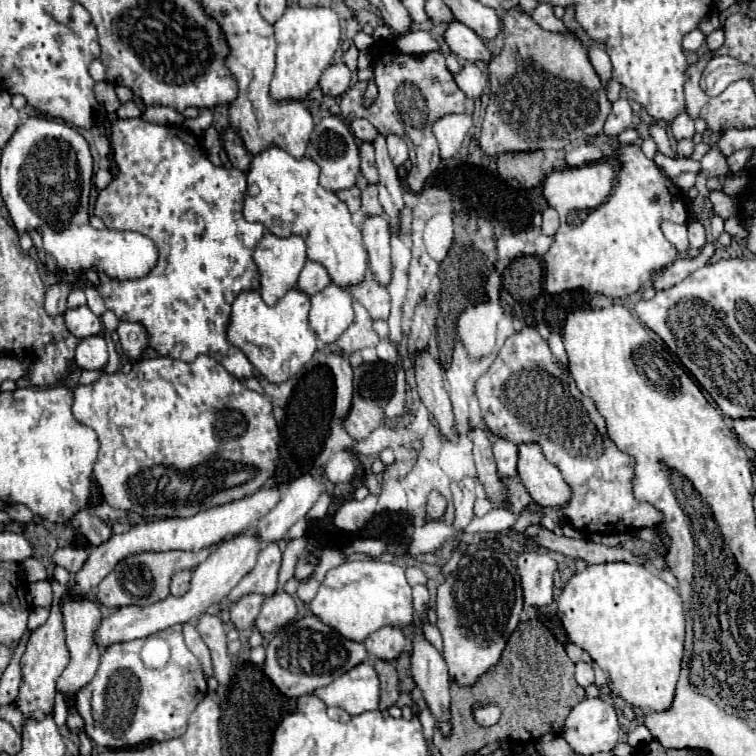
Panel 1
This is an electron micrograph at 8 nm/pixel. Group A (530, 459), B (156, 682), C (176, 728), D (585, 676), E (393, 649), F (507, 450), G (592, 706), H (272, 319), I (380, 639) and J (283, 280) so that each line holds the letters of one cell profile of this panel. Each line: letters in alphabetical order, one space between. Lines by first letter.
A
B C
D
E I
F
G
H
J

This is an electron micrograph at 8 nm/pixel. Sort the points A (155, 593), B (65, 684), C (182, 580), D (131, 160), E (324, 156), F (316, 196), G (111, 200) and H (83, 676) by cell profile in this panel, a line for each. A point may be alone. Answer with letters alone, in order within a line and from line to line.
A
B H
C
D G
E
F

